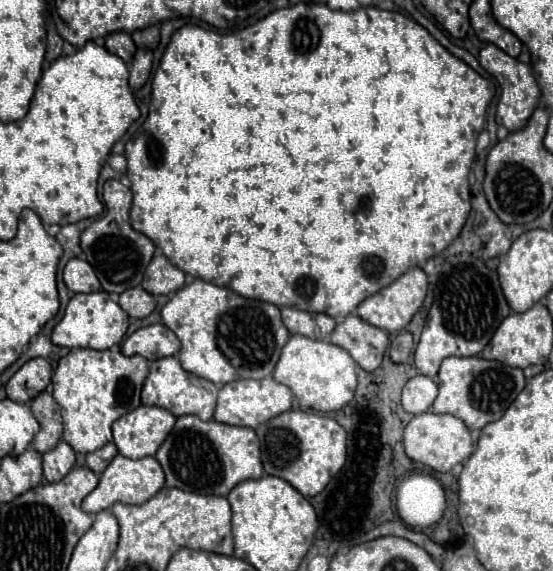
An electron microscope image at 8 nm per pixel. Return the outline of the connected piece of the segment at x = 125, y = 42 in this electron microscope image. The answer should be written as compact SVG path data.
M113 32L105 38L105 48L113 54L117 54L119 58L123 58L125 64L131 64L133 56L135 56L135 44L131 40L131 36L127 32Z

